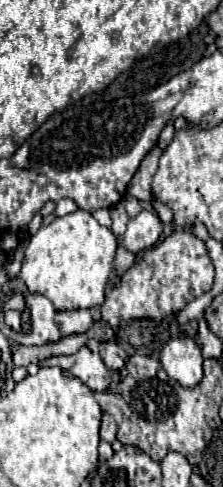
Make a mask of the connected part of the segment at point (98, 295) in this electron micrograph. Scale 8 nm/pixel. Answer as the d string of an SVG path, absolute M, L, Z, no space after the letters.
M86 210L70 212L42 226L32 238L22 262L22 280L30 292L40 292L52 300L56 310L94 308L104 304L108 274L114 268L118 238L110 228L100 226Z

